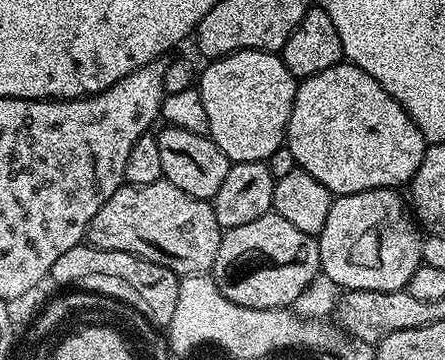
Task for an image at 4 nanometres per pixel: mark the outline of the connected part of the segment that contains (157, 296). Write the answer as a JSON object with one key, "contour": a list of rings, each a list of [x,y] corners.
{"contour":[[[81,243],[70,247],[70,251],[65,251],[63,255],[50,267],[48,272],[50,281],[56,285],[62,285],[65,290],[84,290],[90,293],[98,293],[104,297],[113,297],[114,300],[128,305],[129,310],[136,310],[153,327],[167,327],[174,319],[174,307],[178,303],[178,287],[180,277],[170,267],[162,267],[153,261],[142,259],[133,253],[126,251],[106,251],[87,243]]]}

